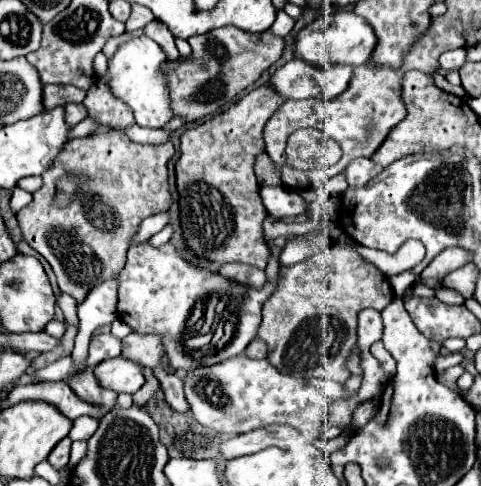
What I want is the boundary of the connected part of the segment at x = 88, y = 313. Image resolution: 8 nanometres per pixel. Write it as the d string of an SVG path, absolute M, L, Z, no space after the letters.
M114 277L94 287L84 299L84 303L78 305L80 331L76 335L76 345L72 351L72 357L76 363L78 361L82 363L84 357L88 355L88 343L90 343L92 333L102 325L112 323L114 317L118 317L116 303L118 299L116 299L116 277Z

